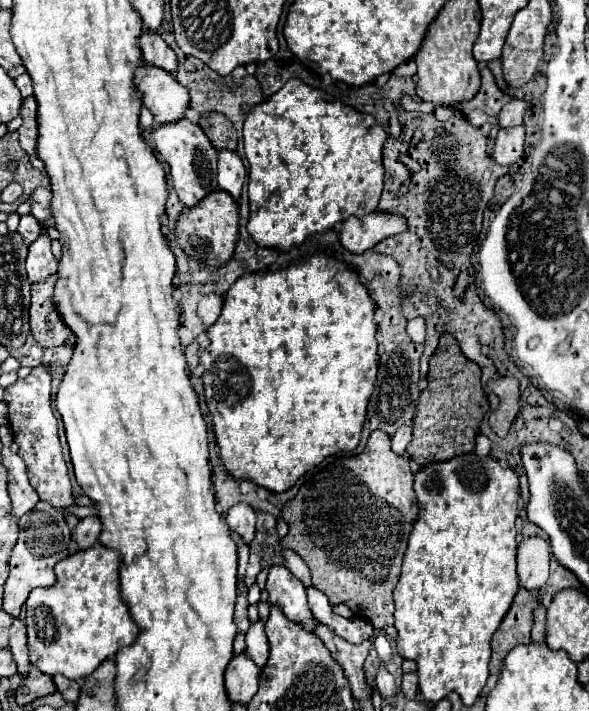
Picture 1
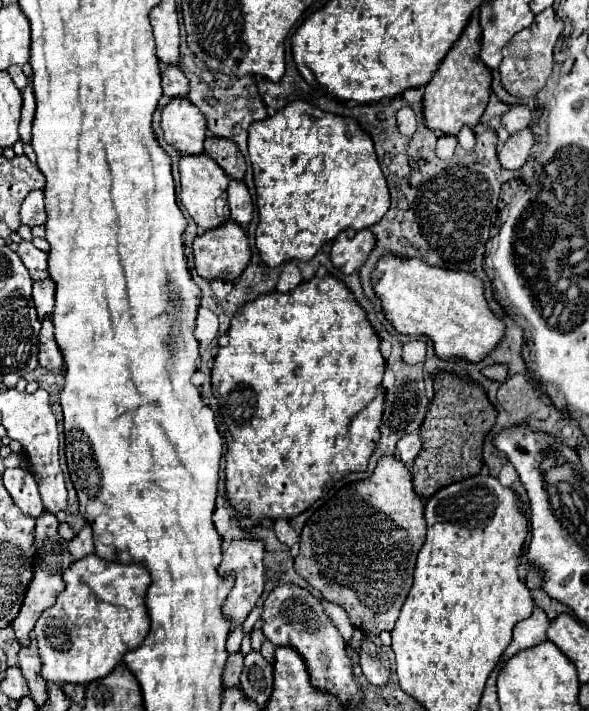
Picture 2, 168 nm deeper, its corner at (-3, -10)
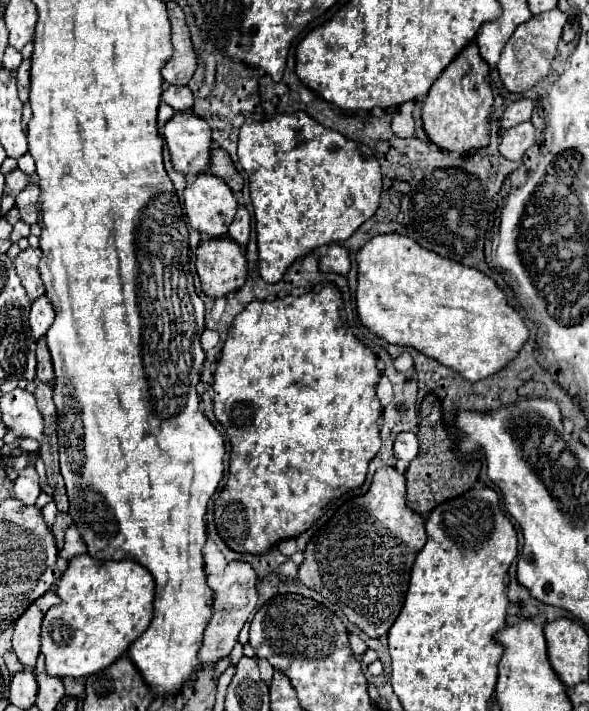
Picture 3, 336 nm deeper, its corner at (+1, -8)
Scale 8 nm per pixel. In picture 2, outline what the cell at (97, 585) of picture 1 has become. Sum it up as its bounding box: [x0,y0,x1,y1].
[33,554,149,686]

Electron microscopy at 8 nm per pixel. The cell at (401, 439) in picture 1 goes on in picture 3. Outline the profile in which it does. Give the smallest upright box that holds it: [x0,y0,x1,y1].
[395,432,419,462]

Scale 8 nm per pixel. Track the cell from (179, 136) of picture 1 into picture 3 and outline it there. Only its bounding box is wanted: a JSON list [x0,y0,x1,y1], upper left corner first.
[185,174,237,238]

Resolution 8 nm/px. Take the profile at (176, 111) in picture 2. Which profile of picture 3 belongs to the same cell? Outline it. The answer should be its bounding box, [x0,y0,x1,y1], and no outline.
[163,112,211,178]

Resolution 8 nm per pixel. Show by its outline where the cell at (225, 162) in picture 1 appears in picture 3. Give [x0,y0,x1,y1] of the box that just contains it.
[229,206,251,246]

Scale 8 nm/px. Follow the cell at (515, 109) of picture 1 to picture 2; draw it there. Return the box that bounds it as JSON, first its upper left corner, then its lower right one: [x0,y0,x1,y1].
[501,106,531,134]

